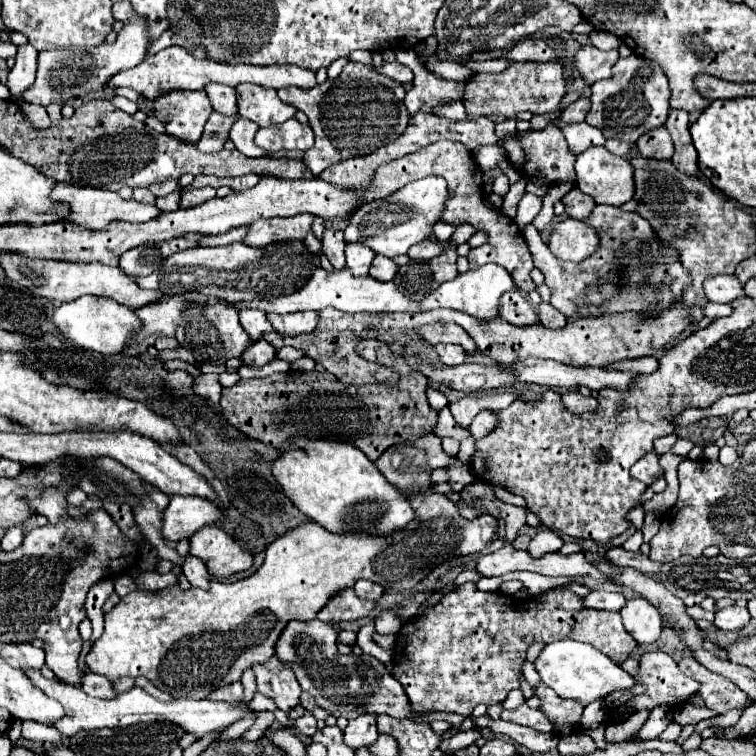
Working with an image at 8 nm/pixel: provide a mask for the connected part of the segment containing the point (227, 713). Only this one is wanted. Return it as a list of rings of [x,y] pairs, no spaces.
[[[26,671],[30,681],[42,689],[48,697],[56,699],[62,703],[66,715],[62,721],[56,723],[56,729],[66,735],[74,737],[78,731],[96,731],[96,729],[126,729],[136,723],[152,723],[152,721],[170,721],[178,727],[182,727],[186,733],[192,733],[196,739],[202,739],[206,735],[218,733],[224,727],[230,727],[232,723],[246,719],[250,715],[258,715],[258,711],[250,709],[248,701],[242,703],[222,703],[222,701],[212,701],[212,699],[170,699],[170,701],[158,701],[152,695],[148,695],[142,687],[132,687],[124,693],[116,693],[112,699],[96,699],[86,695],[80,687],[58,683],[58,681],[48,681],[42,677],[40,671]]]

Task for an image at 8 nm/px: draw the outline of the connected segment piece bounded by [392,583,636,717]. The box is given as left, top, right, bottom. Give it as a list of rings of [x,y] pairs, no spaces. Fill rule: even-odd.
[[[464,583],[456,587],[450,595],[446,595],[440,603],[436,603],[432,609],[428,609],[422,617],[414,617],[412,621],[402,625],[402,629],[396,633],[392,675],[402,683],[414,711],[446,711],[468,717],[478,703],[502,703],[508,691],[518,689],[520,667],[526,657],[526,649],[532,641],[552,643],[560,639],[590,643],[592,647],[614,659],[614,663],[626,659],[636,647],[634,637],[622,625],[620,613],[586,609],[582,607],[580,597],[570,591],[548,591],[542,593],[542,601],[528,599],[526,603],[516,599],[514,595],[482,593],[476,589],[474,583]]]

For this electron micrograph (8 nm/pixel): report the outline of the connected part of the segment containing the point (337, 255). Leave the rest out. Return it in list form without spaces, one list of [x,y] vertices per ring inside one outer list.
[[[326,227],[324,235],[322,235],[322,253],[330,259],[330,263],[336,267],[336,269],[342,269],[346,265],[344,261],[344,235],[340,229],[334,229],[334,227]]]

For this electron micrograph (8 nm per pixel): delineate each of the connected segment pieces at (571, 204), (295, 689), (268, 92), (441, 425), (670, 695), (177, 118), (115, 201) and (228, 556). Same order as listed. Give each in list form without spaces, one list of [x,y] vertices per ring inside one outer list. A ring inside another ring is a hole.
[[[572,187],[572,191],[564,197],[564,205],[566,205],[566,213],[572,219],[580,219],[580,221],[586,221],[596,207],[594,199],[590,199],[590,195],[584,195],[578,187]]]
[[[272,657],[266,663],[256,663],[252,671],[258,681],[258,691],[270,697],[278,709],[288,713],[292,707],[298,705],[302,689],[286,663],[280,663],[276,657]]]
[[[240,83],[236,87],[236,95],[238,95],[238,115],[258,123],[260,127],[288,121],[298,111],[296,107],[282,103],[274,89],[258,87],[252,83]]]
[[[448,406],[444,409],[448,409],[448,411],[442,410],[438,413],[438,421],[434,429],[434,434],[438,435],[440,438],[452,437],[459,441],[467,438],[470,435],[470,432],[456,424]]]
[[[662,651],[644,653],[638,663],[640,663],[640,665],[638,665],[638,673],[634,675],[634,681],[636,681],[638,685],[644,685],[644,687],[646,687],[646,693],[634,695],[632,699],[626,701],[626,709],[632,709],[634,713],[644,711],[644,709],[646,709],[646,711],[652,711],[654,707],[660,707],[660,705],[672,705],[672,707],[682,705],[684,701],[690,701],[692,695],[694,695],[694,693],[698,691],[698,687],[700,687],[698,681],[686,677],[686,675],[678,669],[676,661],[674,661],[668,653],[662,653]]]
[[[170,91],[170,93],[164,93],[162,99],[152,101],[150,105],[156,111],[156,117],[166,125],[166,131],[186,141],[198,141],[202,137],[204,123],[212,113],[212,105],[208,101],[206,91]]]
[[[56,183],[52,199],[56,201],[64,201],[70,205],[72,213],[66,221],[78,223],[82,227],[90,227],[90,229],[102,229],[104,225],[108,225],[110,221],[130,221],[130,223],[142,223],[142,221],[150,221],[154,217],[158,217],[162,211],[156,205],[146,205],[146,203],[138,203],[136,199],[122,199],[118,193],[112,193],[108,189],[94,189],[94,187],[74,187],[68,183]]]
[[[206,525],[190,537],[190,555],[202,559],[216,577],[230,577],[252,565],[252,553],[246,551],[220,525]]]

